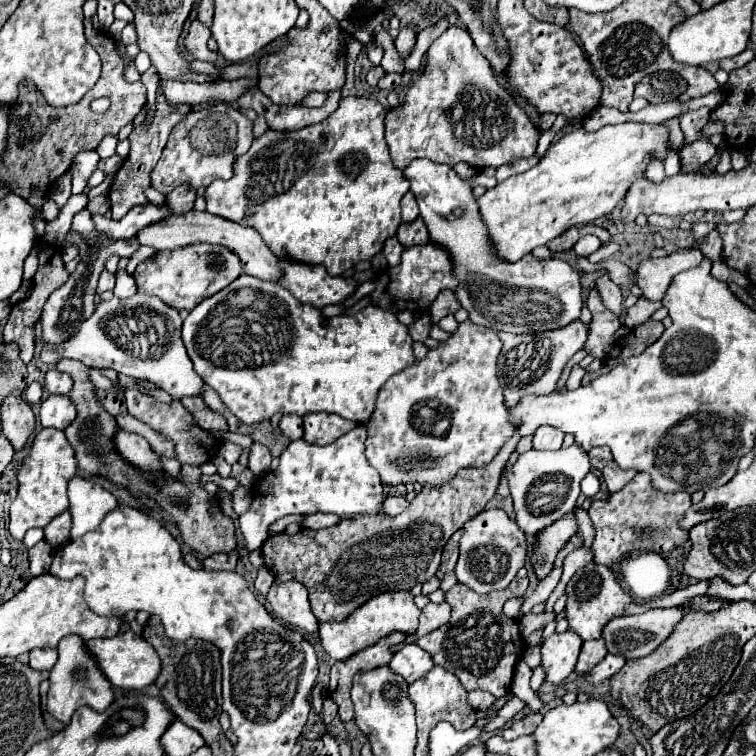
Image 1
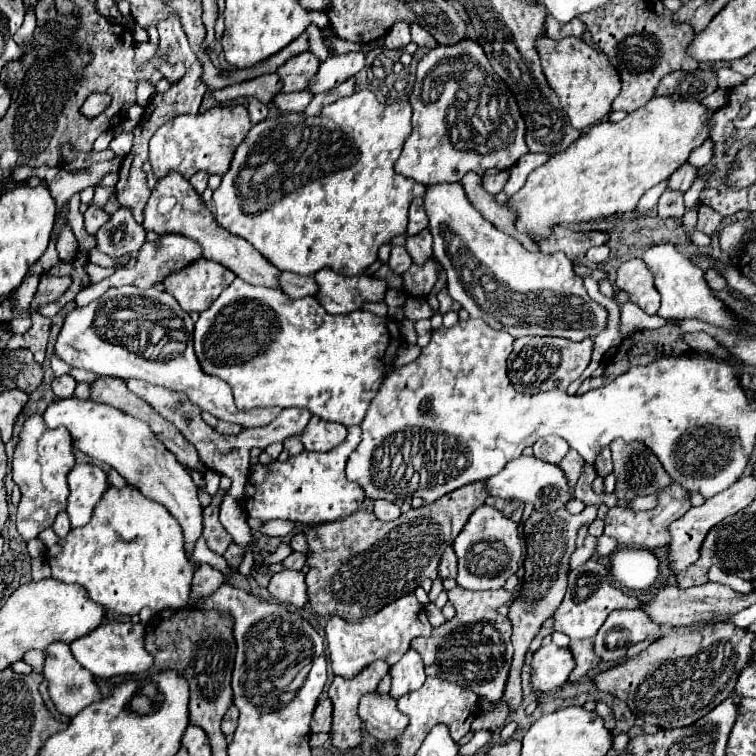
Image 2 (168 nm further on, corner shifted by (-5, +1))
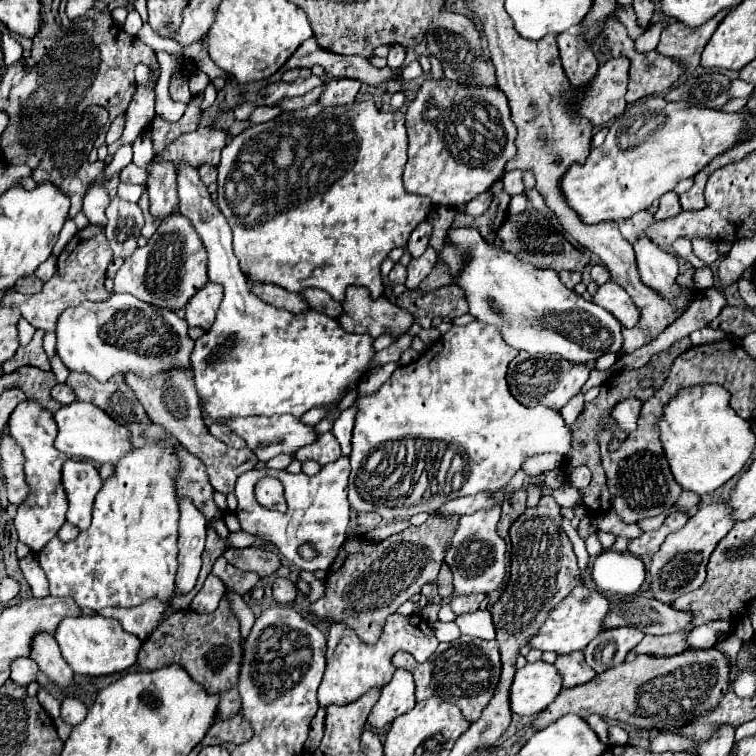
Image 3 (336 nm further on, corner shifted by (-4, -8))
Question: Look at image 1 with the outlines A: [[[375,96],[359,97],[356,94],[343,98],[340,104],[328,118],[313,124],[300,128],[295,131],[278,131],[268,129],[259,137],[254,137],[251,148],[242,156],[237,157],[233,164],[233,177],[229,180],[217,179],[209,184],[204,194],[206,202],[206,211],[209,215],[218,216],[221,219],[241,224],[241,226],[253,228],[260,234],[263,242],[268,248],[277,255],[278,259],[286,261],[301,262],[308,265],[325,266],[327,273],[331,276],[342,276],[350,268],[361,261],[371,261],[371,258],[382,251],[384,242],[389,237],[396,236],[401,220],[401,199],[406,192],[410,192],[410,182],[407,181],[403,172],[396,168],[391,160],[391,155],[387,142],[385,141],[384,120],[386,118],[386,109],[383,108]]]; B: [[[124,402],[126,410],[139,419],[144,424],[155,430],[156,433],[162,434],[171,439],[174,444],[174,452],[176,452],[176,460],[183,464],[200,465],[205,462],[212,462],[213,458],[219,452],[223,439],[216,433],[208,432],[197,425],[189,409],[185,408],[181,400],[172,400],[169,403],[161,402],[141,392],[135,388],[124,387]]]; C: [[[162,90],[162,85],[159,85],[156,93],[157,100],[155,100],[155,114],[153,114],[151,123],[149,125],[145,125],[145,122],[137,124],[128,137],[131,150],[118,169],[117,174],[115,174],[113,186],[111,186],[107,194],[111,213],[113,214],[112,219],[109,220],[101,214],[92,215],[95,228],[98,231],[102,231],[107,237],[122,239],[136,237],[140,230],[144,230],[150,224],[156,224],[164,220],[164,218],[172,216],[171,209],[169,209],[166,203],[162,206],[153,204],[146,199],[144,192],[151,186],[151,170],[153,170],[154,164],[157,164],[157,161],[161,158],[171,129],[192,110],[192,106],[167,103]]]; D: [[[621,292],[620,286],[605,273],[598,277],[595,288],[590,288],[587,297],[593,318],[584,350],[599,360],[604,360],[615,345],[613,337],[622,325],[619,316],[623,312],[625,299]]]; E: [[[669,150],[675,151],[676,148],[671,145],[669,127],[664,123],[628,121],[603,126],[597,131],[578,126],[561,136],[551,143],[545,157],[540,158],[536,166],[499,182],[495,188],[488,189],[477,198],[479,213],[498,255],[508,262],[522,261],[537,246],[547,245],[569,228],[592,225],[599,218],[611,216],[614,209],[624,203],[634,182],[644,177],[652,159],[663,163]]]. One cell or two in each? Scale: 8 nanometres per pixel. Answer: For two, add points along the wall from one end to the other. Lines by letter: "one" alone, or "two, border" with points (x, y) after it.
A: one
B: one
C: two, border (148, 201), (135, 205), (123, 217), (117, 220), (112, 219)
D: two, border (595, 287), (602, 303), (618, 316)
E: one

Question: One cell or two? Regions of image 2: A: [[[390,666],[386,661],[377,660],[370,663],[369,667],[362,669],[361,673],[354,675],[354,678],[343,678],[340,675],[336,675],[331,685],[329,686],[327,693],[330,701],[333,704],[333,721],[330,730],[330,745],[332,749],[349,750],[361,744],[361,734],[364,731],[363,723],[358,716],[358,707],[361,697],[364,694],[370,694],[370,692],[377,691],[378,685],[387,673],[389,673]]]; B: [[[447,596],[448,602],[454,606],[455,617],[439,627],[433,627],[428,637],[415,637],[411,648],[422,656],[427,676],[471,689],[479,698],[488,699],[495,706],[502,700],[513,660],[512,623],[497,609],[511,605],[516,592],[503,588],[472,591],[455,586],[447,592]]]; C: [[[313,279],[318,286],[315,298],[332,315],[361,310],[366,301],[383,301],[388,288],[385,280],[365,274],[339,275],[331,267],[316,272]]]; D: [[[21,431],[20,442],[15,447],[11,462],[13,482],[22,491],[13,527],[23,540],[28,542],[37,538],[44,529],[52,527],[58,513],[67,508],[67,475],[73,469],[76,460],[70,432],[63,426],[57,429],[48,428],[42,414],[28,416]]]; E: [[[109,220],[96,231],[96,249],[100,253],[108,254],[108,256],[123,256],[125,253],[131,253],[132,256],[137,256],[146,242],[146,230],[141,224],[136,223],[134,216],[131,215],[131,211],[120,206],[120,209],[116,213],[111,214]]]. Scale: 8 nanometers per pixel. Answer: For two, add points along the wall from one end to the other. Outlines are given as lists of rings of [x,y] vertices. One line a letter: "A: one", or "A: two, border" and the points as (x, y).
A: one
B: one
C: one
D: one
E: one

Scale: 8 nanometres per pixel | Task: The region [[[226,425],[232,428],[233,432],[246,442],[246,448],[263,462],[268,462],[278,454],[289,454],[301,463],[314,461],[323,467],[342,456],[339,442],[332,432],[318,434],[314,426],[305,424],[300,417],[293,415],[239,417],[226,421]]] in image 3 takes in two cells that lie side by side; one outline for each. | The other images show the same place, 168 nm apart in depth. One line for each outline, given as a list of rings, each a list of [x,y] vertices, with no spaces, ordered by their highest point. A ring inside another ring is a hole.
[[[289,414],[233,418],[226,421],[226,425],[232,428],[233,432],[246,442],[246,448],[263,462],[268,462],[278,454],[293,456],[303,446],[314,444],[320,435],[315,432],[314,426],[307,425],[300,420],[300,417]]]
[[[332,432],[320,434],[314,444],[303,446],[297,450],[293,457],[301,463],[305,461],[318,462],[322,467],[331,464],[334,460],[340,458],[341,448]]]

